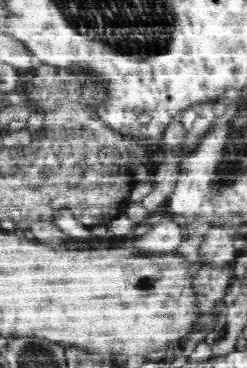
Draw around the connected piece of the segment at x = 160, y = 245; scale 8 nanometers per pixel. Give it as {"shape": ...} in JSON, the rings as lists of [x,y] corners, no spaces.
{"shape":[[[160,222],[132,242],[132,246],[142,254],[170,254],[182,242],[182,232],[176,222]]]}

